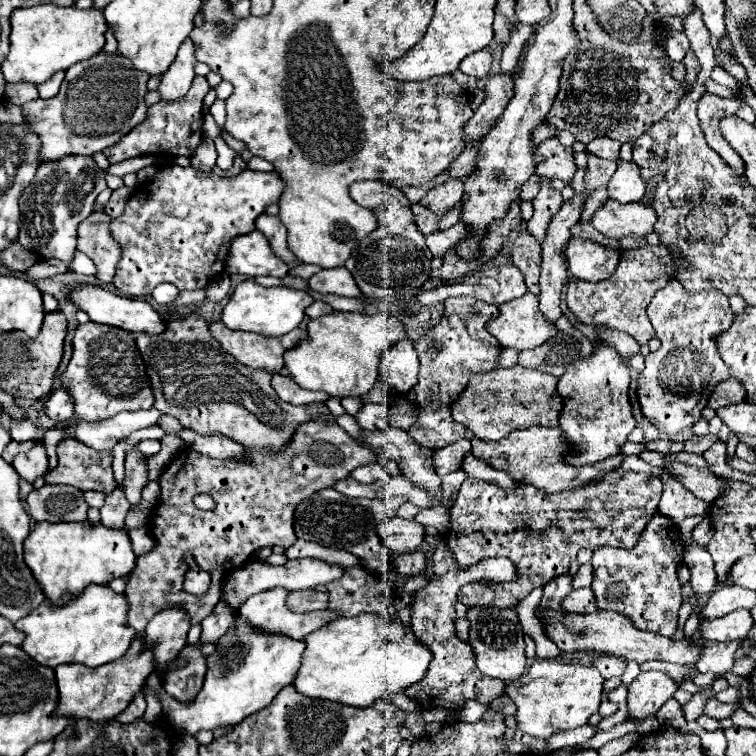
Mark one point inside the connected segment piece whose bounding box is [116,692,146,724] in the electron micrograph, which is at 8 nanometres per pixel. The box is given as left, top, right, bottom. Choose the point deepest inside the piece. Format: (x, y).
(136, 709)

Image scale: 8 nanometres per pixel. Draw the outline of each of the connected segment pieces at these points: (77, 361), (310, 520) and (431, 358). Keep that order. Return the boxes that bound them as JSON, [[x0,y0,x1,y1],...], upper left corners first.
[[43,322,154,468],[294,488,406,564],[406,298,502,450]]

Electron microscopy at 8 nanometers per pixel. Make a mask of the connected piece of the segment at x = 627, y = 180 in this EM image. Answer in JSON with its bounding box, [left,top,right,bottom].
[608,162,646,204]

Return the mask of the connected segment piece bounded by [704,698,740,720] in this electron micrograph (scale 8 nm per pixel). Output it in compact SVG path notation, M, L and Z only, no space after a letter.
M710 698L708 704L706 704L704 714L706 714L706 716L712 716L712 718L716 718L716 720L722 720L722 718L730 718L732 712L738 710L738 708L740 708L738 704L722 704L722 702L718 702L716 698Z

